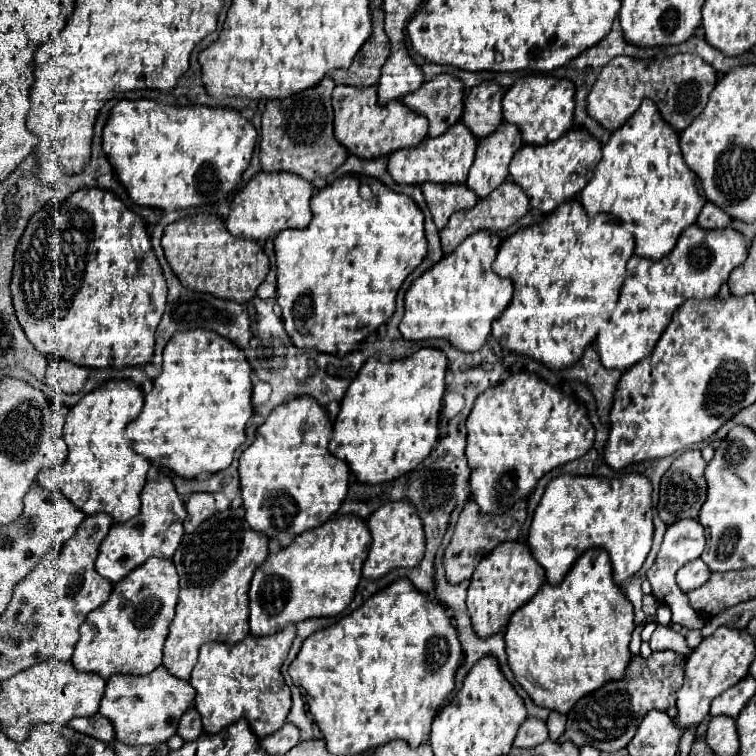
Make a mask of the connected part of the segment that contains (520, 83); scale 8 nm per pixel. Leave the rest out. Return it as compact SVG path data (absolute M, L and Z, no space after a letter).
M543 74L523 76L507 90L503 98L503 118L521 128L525 144L547 144L557 140L571 128L573 112L575 112L575 86L567 78Z

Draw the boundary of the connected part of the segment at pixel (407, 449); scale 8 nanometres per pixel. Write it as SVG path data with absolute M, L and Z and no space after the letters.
M421 348L407 358L397 358L391 362L381 362L369 358L349 390L341 400L341 412L335 420L333 436L333 454L349 464L353 474L363 484L381 484L395 480L417 468L433 450L439 440L439 414L445 394L445 372L447 356L439 348Z

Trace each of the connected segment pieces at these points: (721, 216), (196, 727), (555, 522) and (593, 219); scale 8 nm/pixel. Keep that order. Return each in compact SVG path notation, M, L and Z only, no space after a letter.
M707 202L707 204L703 206L703 210L701 210L699 218L697 218L697 224L699 224L701 228L705 228L705 230L725 228L725 226L729 226L729 222L731 222L729 214L727 214L723 208L719 208L717 204L711 204L711 202Z
M191 706L179 720L179 728L177 728L177 734L189 742L189 740L197 740L197 736L201 736L203 732L203 724L201 724L201 716L199 712Z
M629 472L623 474L621 478L607 480L603 476L573 476L573 474L561 474L553 478L545 494L535 510L531 528L529 528L529 548L533 556L539 560L539 564L547 572L547 582L559 584L563 576L569 572L573 562L591 546L605 548L611 556L613 564L613 580L621 586L629 576L633 576L645 562L649 550L651 550L651 540L653 540L653 502L651 502L651 480L643 474Z
M567 200L557 206L543 222L525 226L511 234L499 246L493 270L513 280L513 298L505 312L493 320L491 334L501 342L503 348L531 356L551 370L561 370L577 362L583 350L595 340L599 328L613 314L619 290L627 276L627 260L633 256L635 240L633 234L619 226L609 214L587 214L579 200Z

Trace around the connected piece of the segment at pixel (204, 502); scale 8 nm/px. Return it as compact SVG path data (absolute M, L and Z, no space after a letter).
M193 492L187 498L187 518L183 522L185 532L193 532L203 520L207 520L215 512L215 498L211 492Z

